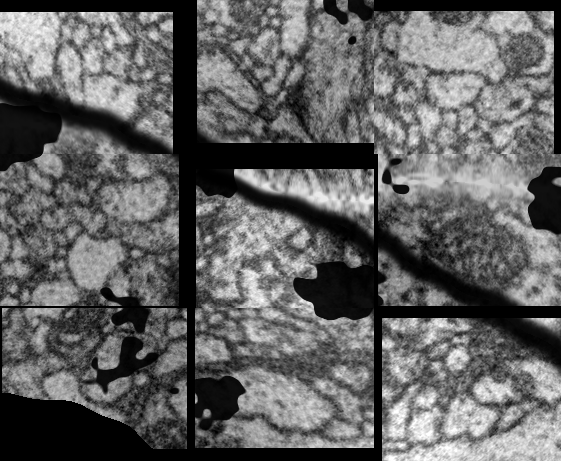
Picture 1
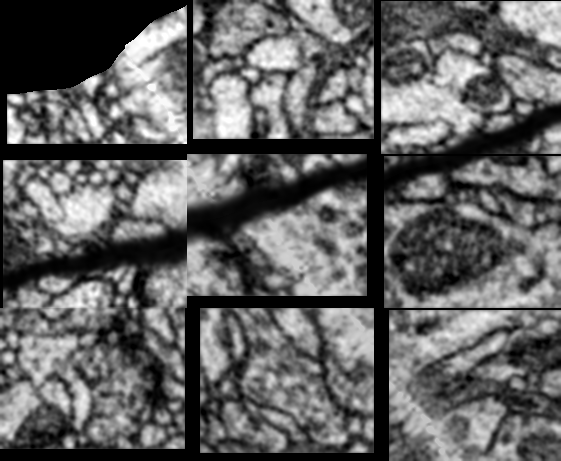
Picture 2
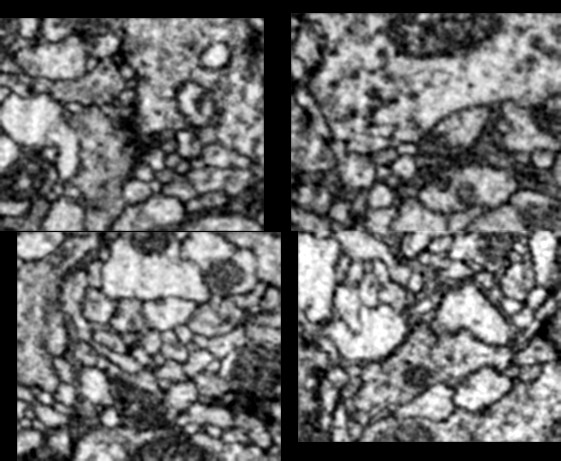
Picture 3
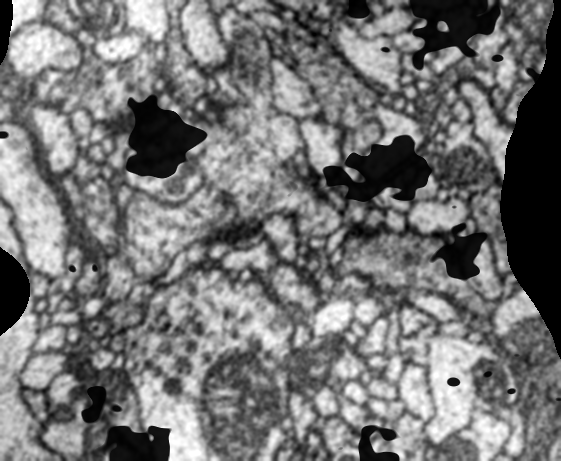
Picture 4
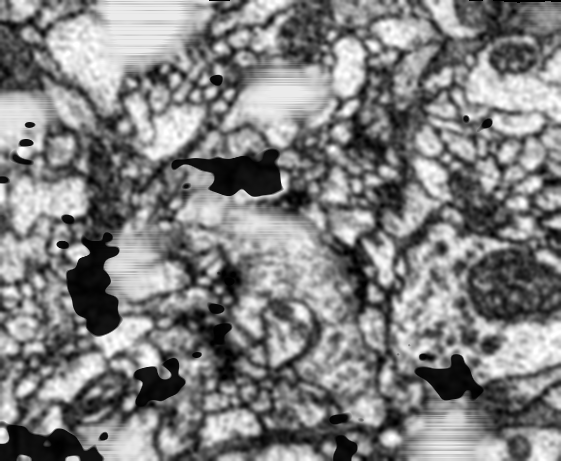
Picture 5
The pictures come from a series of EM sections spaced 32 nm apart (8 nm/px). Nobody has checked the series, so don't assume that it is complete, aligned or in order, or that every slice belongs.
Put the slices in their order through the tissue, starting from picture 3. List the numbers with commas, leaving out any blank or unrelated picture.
3, 1, 4, 5, 2

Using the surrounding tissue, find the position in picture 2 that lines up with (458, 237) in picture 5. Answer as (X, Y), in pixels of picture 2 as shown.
(349, 199)

